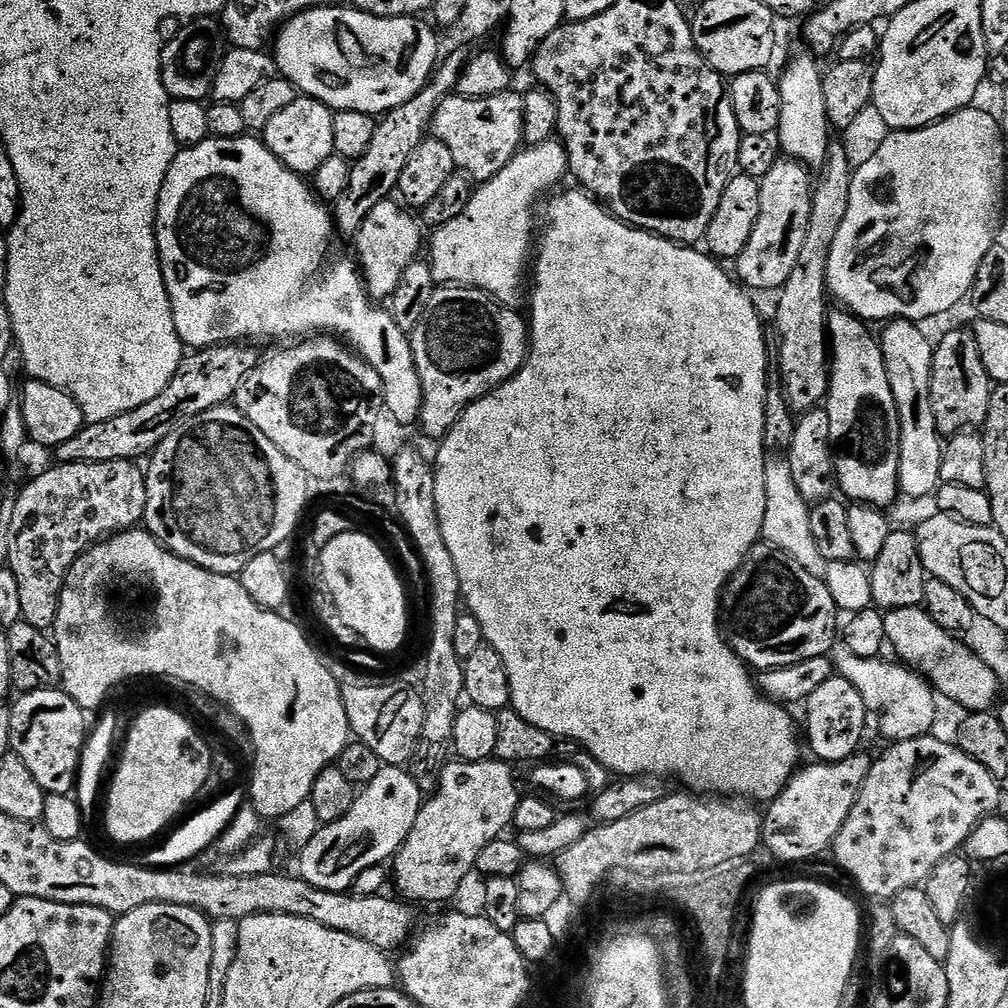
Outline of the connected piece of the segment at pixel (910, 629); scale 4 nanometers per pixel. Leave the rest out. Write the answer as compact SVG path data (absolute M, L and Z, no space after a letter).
M914 606L890 610L884 614L884 620L887 643L893 646L901 661L920 672L939 695L956 700L971 713L989 711L999 701L1002 681L994 670L963 641L940 628L926 609Z

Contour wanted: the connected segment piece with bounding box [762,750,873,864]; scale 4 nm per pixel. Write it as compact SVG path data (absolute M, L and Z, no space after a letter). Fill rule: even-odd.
M861 750L833 764L805 763L788 779L787 786L767 805L768 812L763 813L762 840L775 859L777 856L788 864L800 864L803 860L812 860L831 849L846 818L850 818L850 810L854 810L854 802L860 796L866 774L870 774L872 769L873 757L867 756L866 752Z

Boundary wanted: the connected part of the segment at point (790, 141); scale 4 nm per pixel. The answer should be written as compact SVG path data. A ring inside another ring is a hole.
M811 55L808 56L800 56L797 60L790 61L788 69L782 74L779 73L782 114L778 129L778 144L785 157L799 160L801 164L807 164L809 169L820 170L823 169L828 157L830 125L826 114L822 68L811 60L813 59Z

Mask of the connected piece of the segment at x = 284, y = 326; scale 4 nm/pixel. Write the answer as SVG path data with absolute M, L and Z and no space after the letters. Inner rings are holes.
M245 134L238 138L222 138L221 140L209 138L191 146L184 146L177 151L174 162L166 174L166 182L162 182L162 194L156 211L156 245L160 251L160 265L166 282L168 297L172 303L174 326L178 330L180 340L192 350L202 348L215 348L217 344L230 344L233 342L256 342L252 340L284 340L287 336L294 338L308 338L313 334L335 334L343 338L362 359L381 376L384 383L384 402L387 411L392 411L392 416L400 424L416 424L420 418L420 411L424 406L424 390L422 382L416 373L416 363L412 357L412 342L409 333L404 332L392 317L387 307L381 306L368 294L361 270L353 261L340 260L332 268L332 273L323 280L316 276L324 264L324 255L332 244L334 237L334 216L331 211L310 191L305 177L292 172L286 165L267 148L263 139L252 134Z

